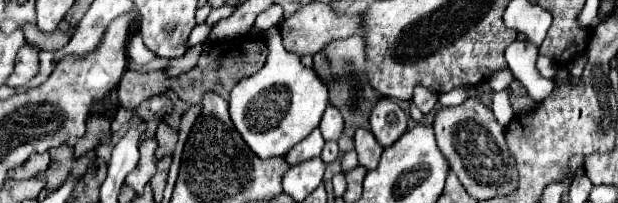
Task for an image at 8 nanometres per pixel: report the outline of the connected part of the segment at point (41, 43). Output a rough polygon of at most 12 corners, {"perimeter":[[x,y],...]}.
{"perimeter":[[63,22],[51,34],[35,24],[21,24],[25,40],[37,50],[55,52],[75,28]]}

